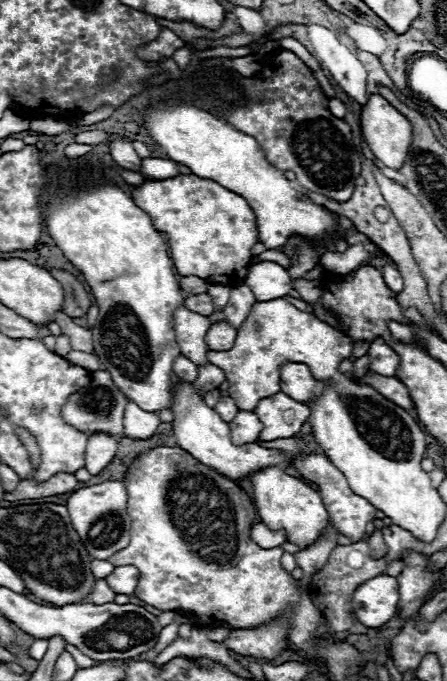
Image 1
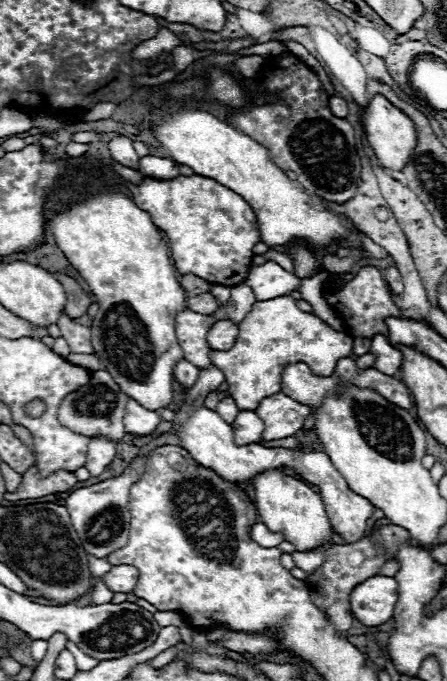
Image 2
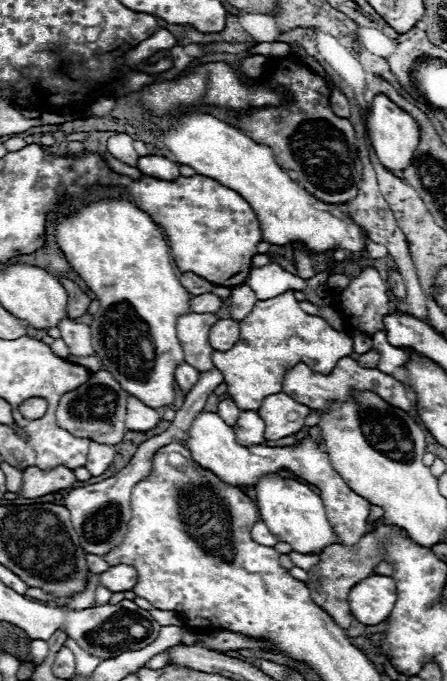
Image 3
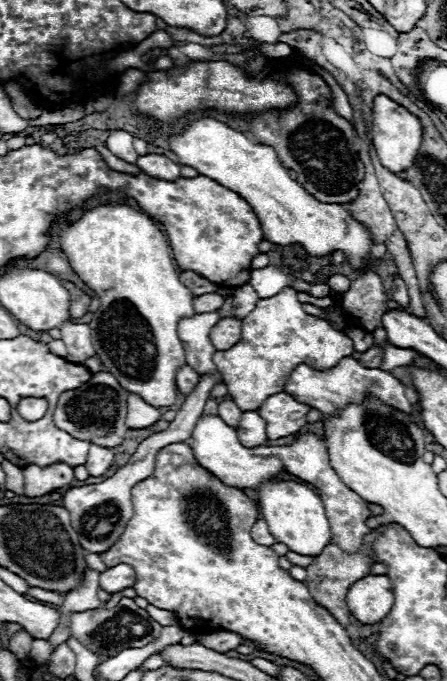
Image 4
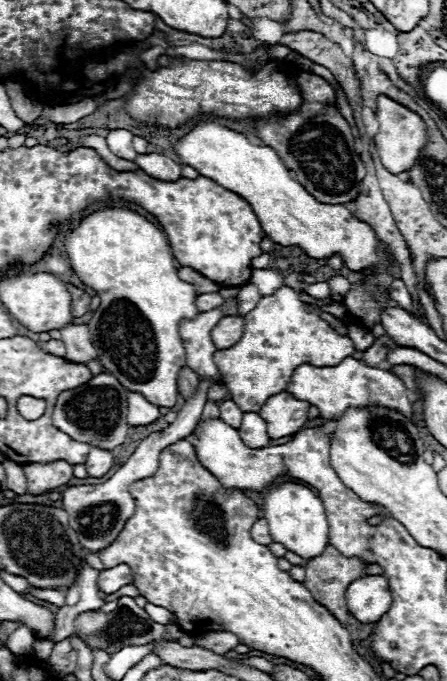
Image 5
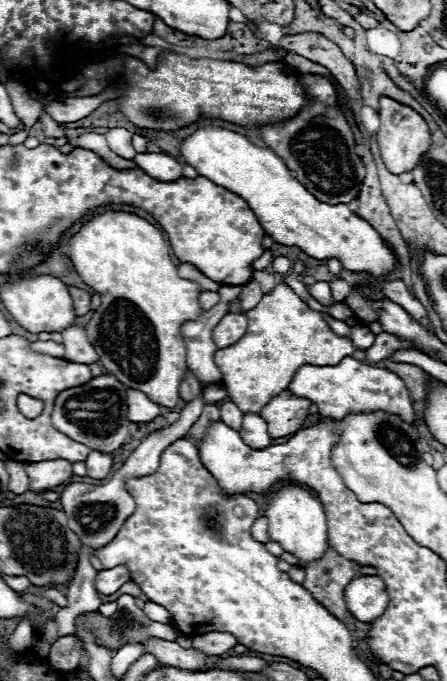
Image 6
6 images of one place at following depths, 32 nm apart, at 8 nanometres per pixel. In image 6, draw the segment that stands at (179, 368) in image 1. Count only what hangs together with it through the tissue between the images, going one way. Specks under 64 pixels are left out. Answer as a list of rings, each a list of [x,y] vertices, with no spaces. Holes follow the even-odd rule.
[[[186,370],[184,378],[182,378],[182,382],[180,382],[180,396],[184,398],[184,402],[190,402],[190,400],[194,400],[198,394],[200,394],[200,382],[198,382],[198,378],[196,378],[190,370]]]

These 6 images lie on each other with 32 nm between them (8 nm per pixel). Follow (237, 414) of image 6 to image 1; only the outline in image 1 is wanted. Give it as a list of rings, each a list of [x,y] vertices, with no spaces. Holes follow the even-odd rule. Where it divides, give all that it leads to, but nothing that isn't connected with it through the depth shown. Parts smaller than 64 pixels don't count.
[[[222,396],[220,400],[218,400],[218,404],[214,406],[214,410],[224,418],[224,422],[230,422],[240,410],[238,410],[238,406],[234,404],[234,400],[230,398],[230,396]]]

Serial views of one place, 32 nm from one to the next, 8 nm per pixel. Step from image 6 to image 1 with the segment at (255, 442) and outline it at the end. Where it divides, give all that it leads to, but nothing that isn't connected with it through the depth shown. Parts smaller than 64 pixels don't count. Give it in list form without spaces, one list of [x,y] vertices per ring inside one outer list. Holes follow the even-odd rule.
[[[240,410],[228,426],[230,426],[230,438],[238,446],[248,442],[258,442],[258,436],[264,428],[262,422],[254,416],[254,412],[246,412],[246,410]]]

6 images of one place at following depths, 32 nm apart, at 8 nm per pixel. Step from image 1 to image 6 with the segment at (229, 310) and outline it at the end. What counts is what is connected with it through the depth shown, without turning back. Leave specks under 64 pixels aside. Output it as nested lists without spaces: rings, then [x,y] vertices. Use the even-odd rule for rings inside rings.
[[[248,282],[242,286],[242,292],[240,292],[240,312],[248,312],[252,310],[252,306],[256,306],[262,298],[262,290],[260,290],[260,284],[258,282]]]

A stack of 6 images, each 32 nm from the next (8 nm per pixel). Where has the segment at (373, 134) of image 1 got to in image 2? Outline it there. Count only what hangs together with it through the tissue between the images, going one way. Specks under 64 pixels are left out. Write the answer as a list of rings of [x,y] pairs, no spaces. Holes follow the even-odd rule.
[[[376,94],[370,104],[364,108],[362,114],[362,124],[364,124],[364,132],[366,132],[366,140],[370,144],[370,148],[374,150],[376,158],[392,170],[402,170],[410,158],[410,152],[416,146],[416,130],[412,120],[400,112],[396,106],[392,106],[384,96]]]

